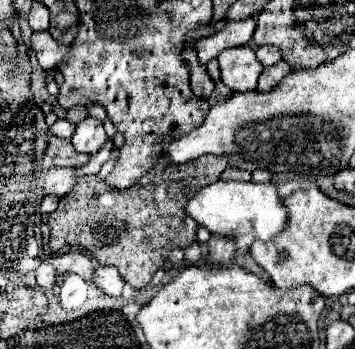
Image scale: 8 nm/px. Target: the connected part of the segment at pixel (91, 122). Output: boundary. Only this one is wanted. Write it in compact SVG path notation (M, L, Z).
M87 116L85 120L81 120L75 126L75 132L71 136L71 144L75 146L77 152L85 152L85 154L95 154L103 142L107 140L107 134L103 130L101 120Z

